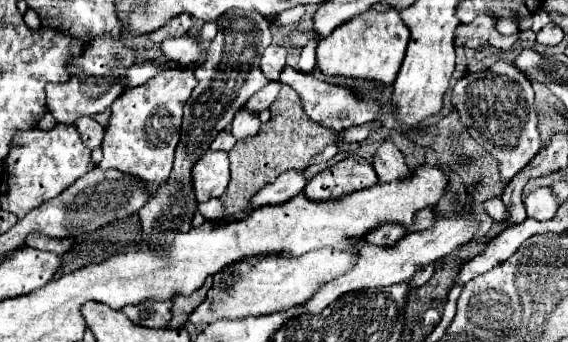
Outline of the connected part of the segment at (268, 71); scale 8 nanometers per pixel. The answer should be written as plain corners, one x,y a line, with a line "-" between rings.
270,44
260,58
260,70
270,80
278,80
278,74
282,72
284,64
286,64
286,48
280,44

